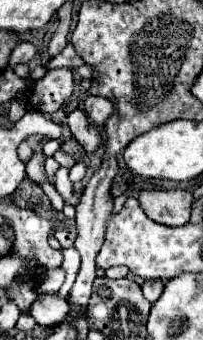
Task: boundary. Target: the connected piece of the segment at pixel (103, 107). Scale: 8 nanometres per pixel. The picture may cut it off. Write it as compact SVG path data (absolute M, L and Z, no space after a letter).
M87 97L85 99L85 113L89 117L91 123L95 125L105 125L105 121L111 117L113 113L113 103L105 97Z

